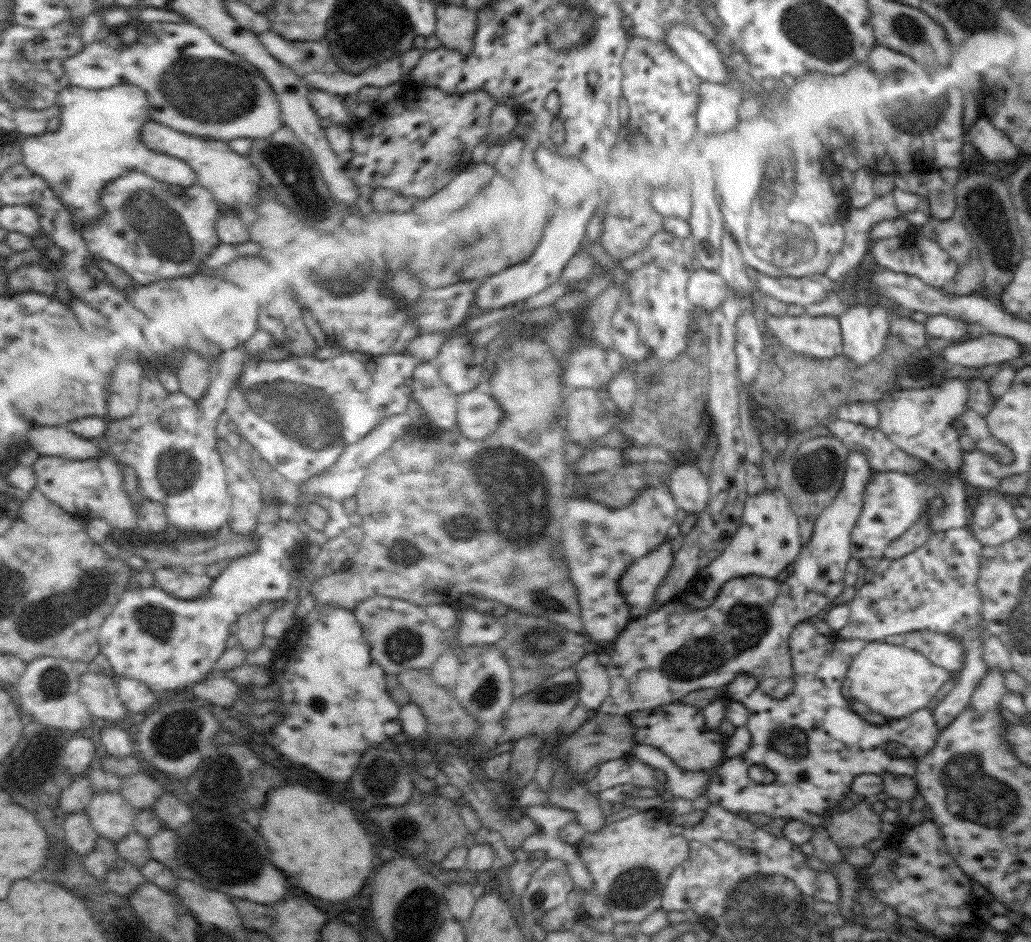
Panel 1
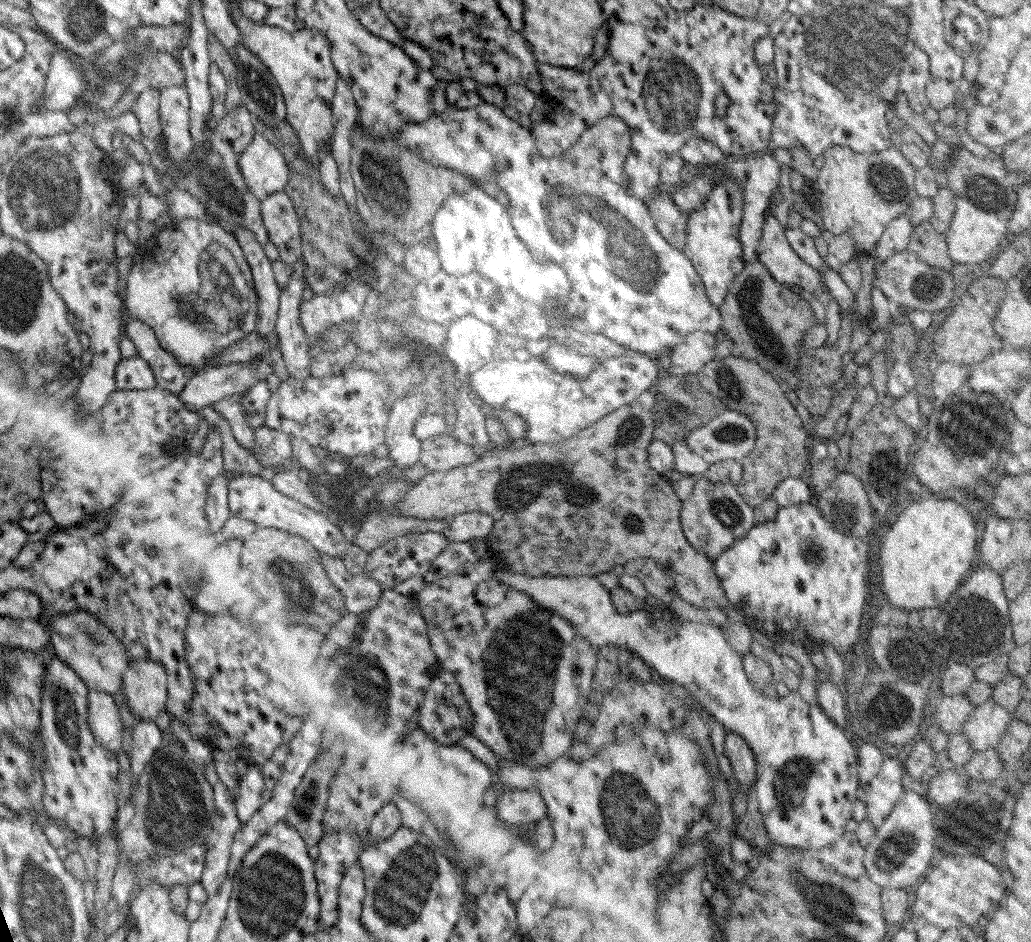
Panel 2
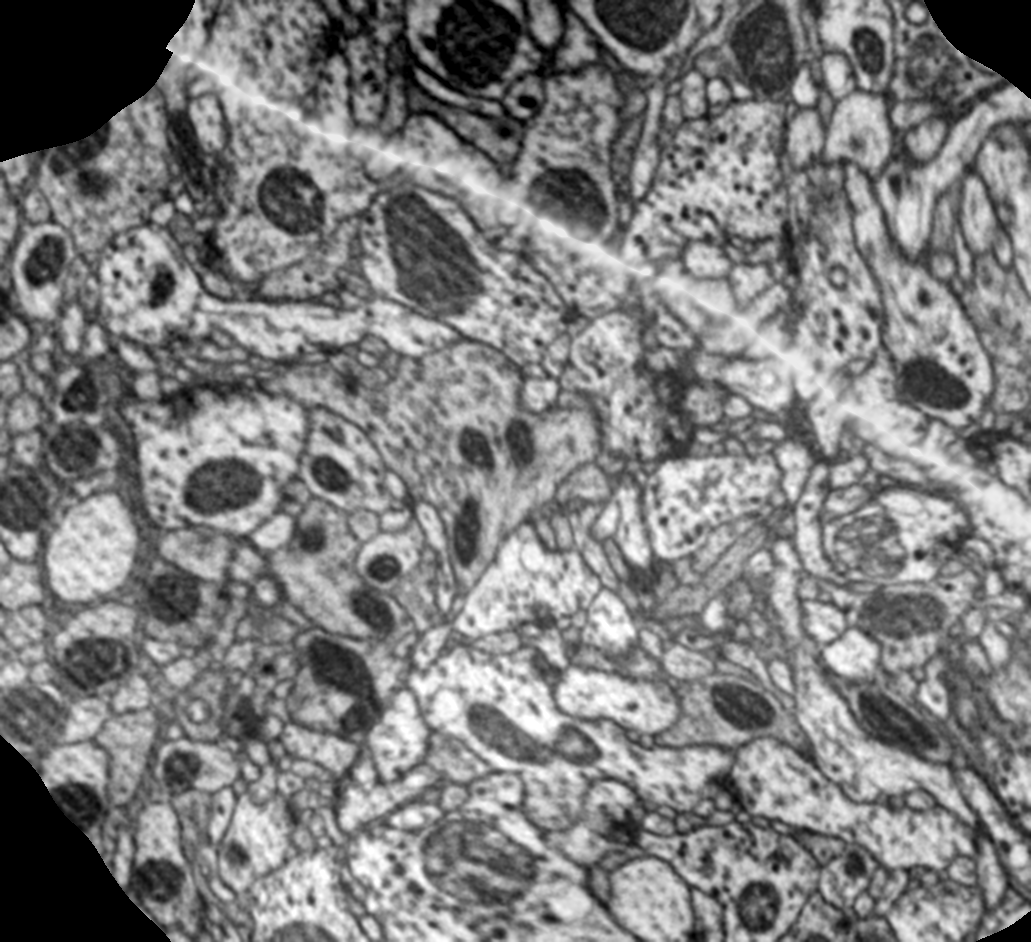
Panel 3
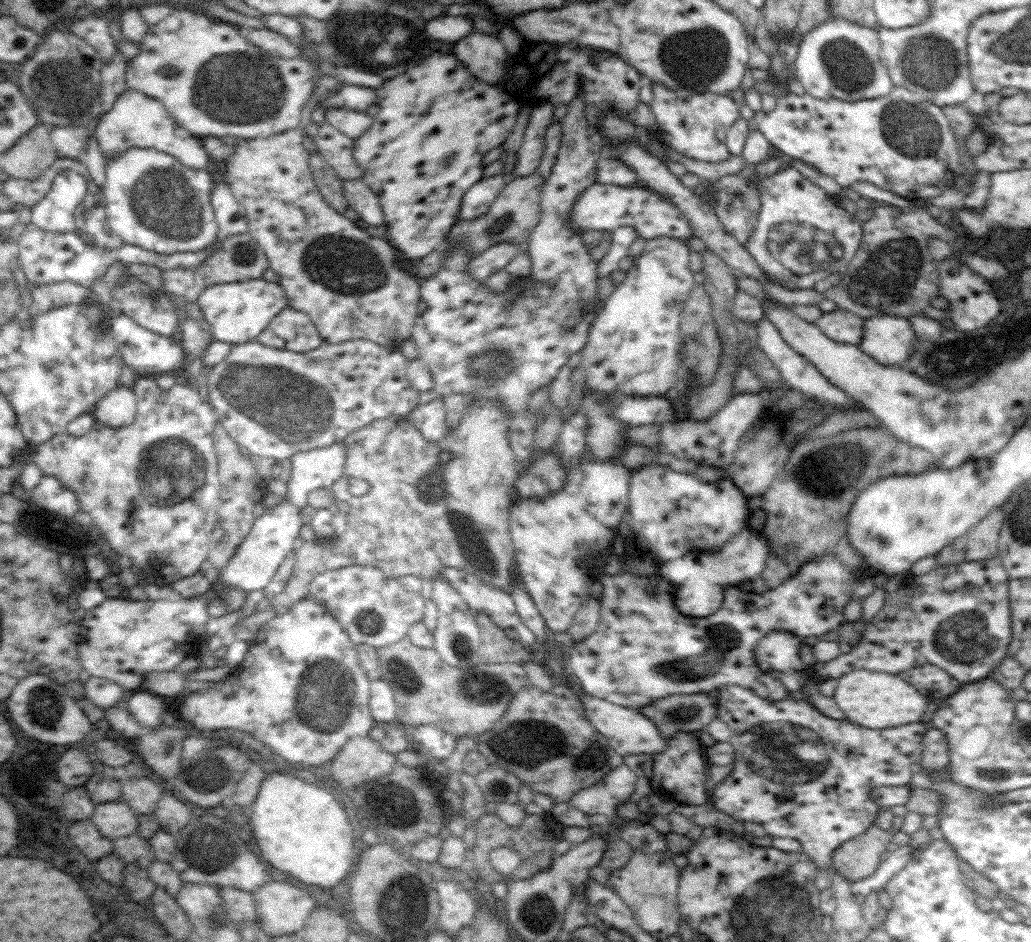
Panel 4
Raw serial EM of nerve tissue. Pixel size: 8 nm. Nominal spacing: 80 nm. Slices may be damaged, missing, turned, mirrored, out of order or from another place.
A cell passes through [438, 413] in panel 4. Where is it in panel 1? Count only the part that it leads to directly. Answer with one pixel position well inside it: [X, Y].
[479, 414]

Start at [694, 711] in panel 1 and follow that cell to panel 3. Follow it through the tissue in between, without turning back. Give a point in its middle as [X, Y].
[399, 741]

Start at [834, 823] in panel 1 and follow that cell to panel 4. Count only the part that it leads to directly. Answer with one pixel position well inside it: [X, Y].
[859, 858]

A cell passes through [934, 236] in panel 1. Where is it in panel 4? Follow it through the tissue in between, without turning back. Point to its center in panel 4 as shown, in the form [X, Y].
[894, 277]

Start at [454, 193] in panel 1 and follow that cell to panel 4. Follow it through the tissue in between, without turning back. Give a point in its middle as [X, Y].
[478, 200]

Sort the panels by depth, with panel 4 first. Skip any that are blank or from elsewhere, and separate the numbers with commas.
4, 3, 2, 1

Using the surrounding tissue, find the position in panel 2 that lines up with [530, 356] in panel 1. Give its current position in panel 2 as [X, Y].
[397, 507]

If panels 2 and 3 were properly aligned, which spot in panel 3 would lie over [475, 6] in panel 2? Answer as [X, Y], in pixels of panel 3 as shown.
[736, 892]

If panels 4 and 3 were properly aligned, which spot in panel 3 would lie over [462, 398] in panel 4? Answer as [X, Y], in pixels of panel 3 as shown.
[563, 404]

